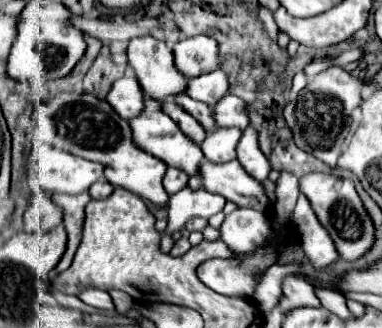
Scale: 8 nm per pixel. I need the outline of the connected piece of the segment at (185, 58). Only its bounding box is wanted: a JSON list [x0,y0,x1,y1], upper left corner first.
[173,35,219,77]

